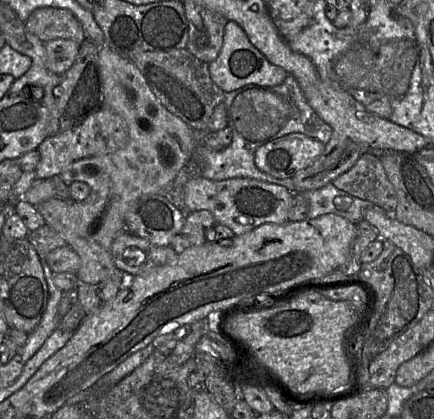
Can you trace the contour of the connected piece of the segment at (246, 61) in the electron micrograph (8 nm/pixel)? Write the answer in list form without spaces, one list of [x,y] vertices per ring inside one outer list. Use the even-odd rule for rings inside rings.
[[[234,21],[224,27],[223,45],[218,57],[208,64],[212,81],[224,92],[240,89],[248,84],[273,87],[281,84],[289,75],[285,69],[270,63],[250,42],[245,31]]]

